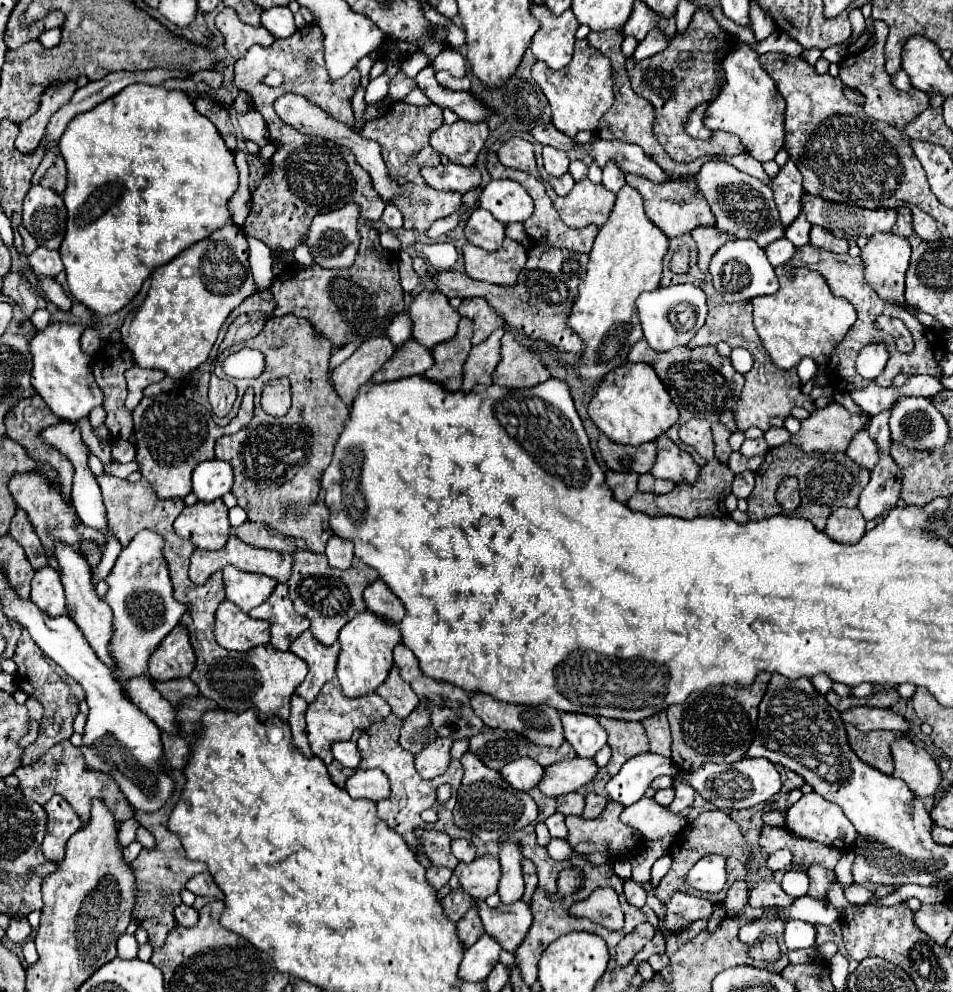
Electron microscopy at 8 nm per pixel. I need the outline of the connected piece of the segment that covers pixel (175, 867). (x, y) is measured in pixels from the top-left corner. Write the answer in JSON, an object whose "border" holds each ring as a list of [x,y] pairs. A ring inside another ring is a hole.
{"border":[[[172,793],[170,801],[158,809],[156,813],[134,813],[136,815],[136,821],[148,829],[154,839],[156,839],[156,847],[154,849],[142,849],[140,855],[130,863],[130,869],[134,871],[134,877],[136,877],[136,905],[134,905],[134,919],[148,931],[150,935],[150,945],[152,947],[162,947],[164,945],[164,939],[168,935],[170,929],[174,929],[174,917],[172,917],[172,911],[176,909],[176,905],[180,905],[180,891],[184,889],[186,881],[198,873],[204,873],[206,871],[206,865],[200,863],[200,861],[190,861],[186,855],[184,855],[184,849],[180,845],[180,839],[178,835],[170,833],[166,829],[166,821],[168,821],[168,815],[172,811],[172,807],[176,805],[180,795]]]}

